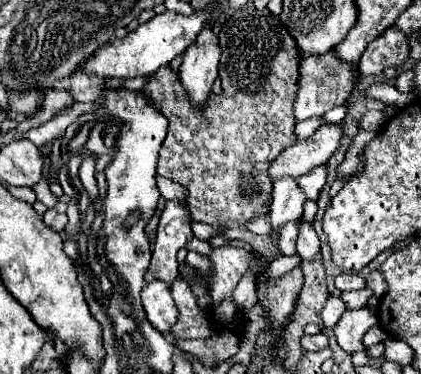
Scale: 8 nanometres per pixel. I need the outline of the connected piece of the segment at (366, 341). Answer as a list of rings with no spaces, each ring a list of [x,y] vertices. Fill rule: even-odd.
[[[373,326],[373,328],[369,328],[369,330],[367,330],[367,334],[363,336],[363,340],[361,340],[361,342],[363,342],[363,346],[365,346],[365,348],[371,348],[373,344],[379,344],[379,342],[387,340],[387,336],[389,336],[389,334],[387,334],[387,332],[383,332],[383,330],[381,330],[381,326]]]

